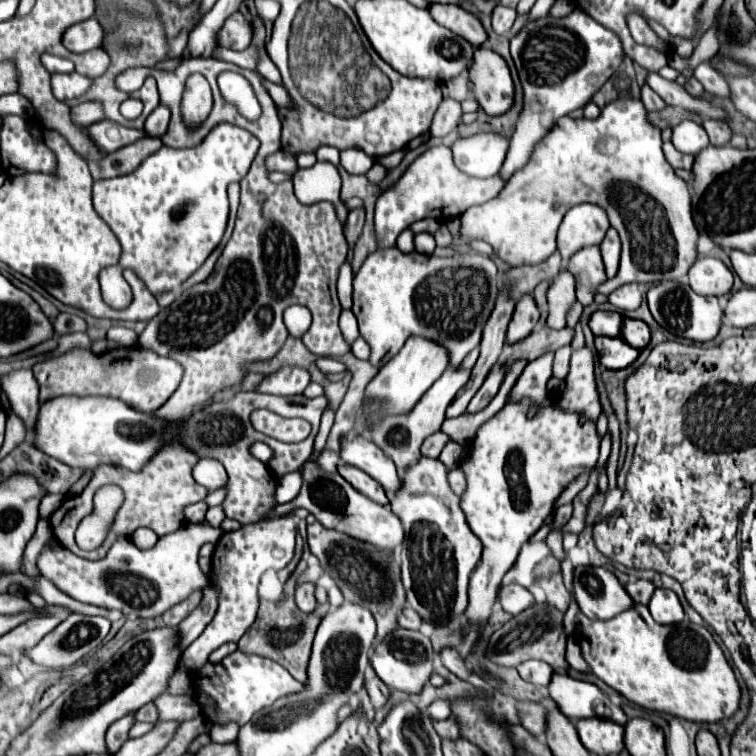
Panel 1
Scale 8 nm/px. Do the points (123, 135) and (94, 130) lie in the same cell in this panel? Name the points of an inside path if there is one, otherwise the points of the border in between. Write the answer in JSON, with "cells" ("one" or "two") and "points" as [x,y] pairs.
{"cells":"one","points":[[124,136],[111,144]]}

